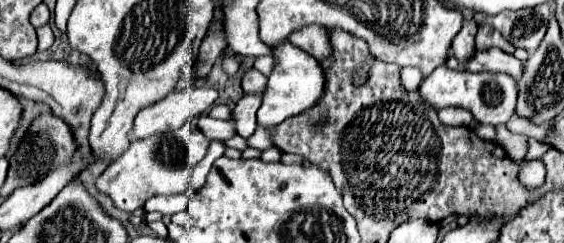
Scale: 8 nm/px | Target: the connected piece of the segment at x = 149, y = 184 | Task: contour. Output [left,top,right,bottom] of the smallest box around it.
[95,122,209,212]

